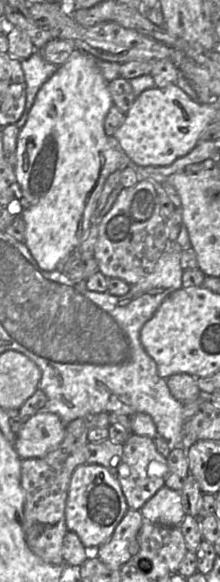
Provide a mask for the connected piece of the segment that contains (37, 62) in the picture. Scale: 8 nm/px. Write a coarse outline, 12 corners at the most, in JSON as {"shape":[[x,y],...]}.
{"shape":[[39,51],[21,60],[26,104],[25,125],[39,89],[58,69]]}

